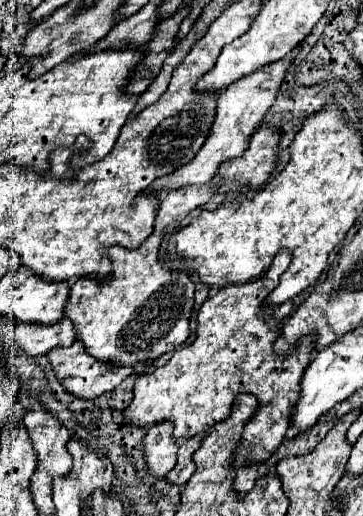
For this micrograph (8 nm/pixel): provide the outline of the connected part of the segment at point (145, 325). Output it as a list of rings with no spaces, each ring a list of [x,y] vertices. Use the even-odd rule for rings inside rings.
[[[212,182],[212,186],[188,186],[188,190],[172,190],[172,194],[166,194],[162,198],[162,202],[166,202],[166,214],[156,218],[152,234],[140,248],[110,248],[110,258],[114,262],[112,282],[96,286],[96,282],[80,278],[80,282],[70,288],[64,316],[72,320],[76,340],[82,340],[86,354],[100,362],[116,360],[116,366],[134,366],[138,362],[156,360],[186,342],[190,336],[188,320],[194,306],[194,284],[186,272],[176,272],[158,264],[158,248],[162,238],[174,232],[188,212],[206,204],[216,188],[218,184]]]

